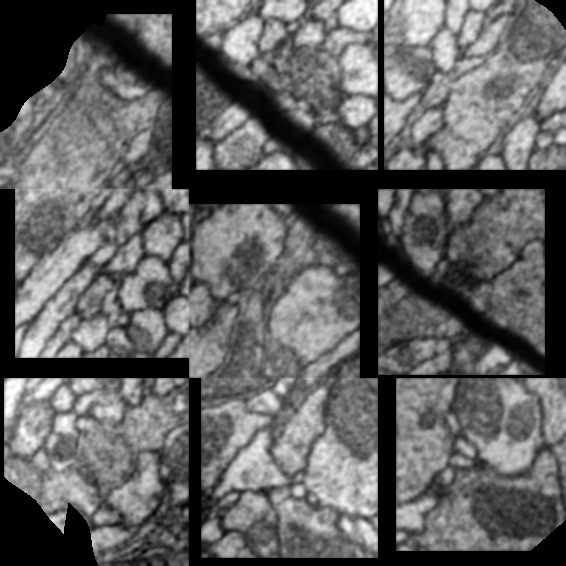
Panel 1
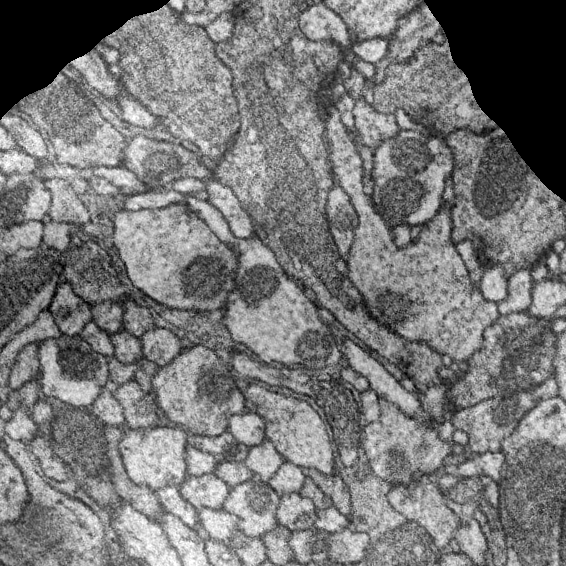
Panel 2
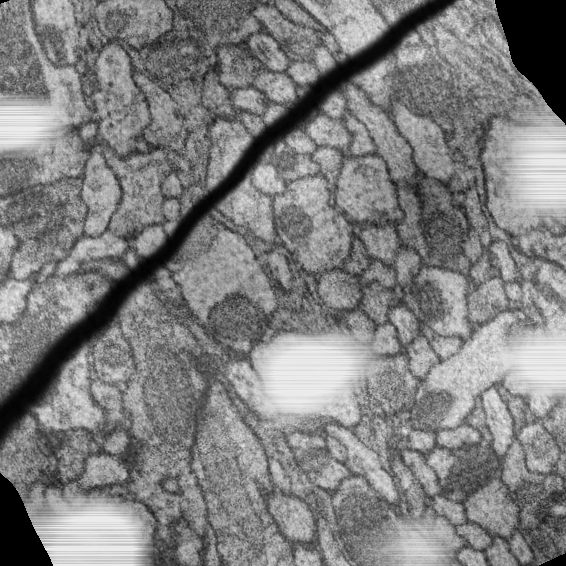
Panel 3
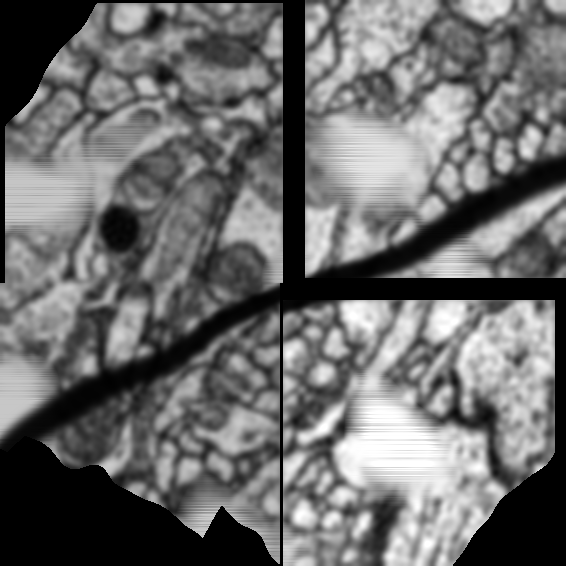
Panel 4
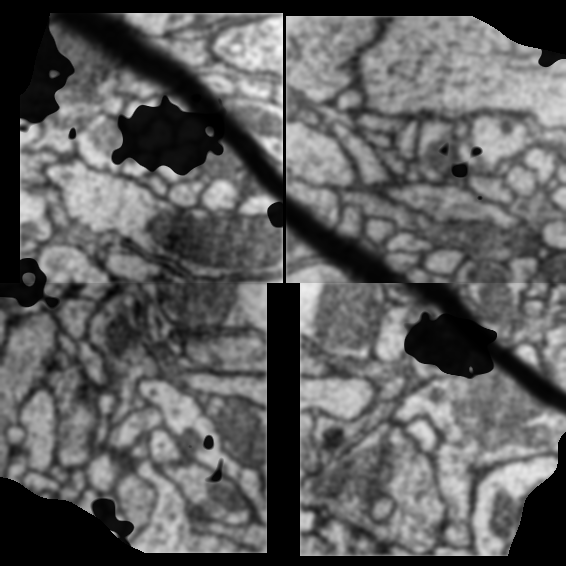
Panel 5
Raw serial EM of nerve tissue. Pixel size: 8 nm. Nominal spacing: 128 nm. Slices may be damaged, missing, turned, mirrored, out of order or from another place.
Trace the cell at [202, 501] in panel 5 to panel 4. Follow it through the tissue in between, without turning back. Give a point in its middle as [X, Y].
[30, 261]

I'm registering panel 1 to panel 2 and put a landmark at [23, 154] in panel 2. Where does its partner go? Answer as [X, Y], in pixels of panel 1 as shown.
[452, 48]

